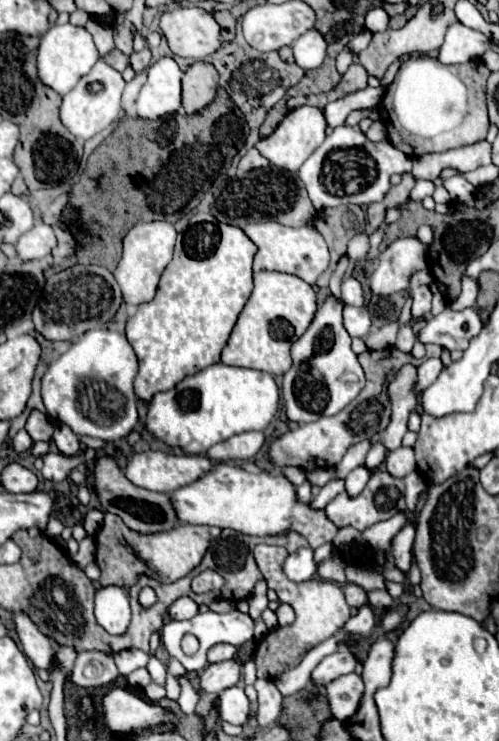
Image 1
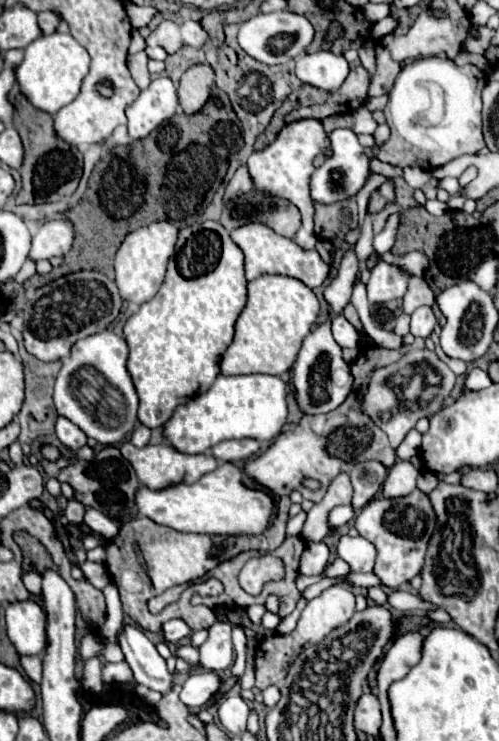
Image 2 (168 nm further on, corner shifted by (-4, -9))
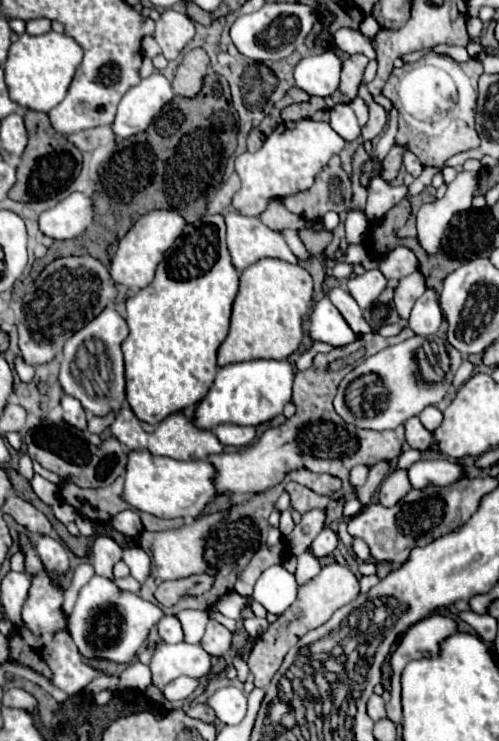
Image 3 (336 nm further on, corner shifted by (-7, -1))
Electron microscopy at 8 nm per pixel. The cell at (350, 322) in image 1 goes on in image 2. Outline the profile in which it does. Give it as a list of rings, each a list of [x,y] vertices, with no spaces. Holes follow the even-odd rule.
[[[337,316],[331,324],[331,330],[333,330],[333,338],[341,348],[357,348],[361,342],[361,334],[345,316]]]

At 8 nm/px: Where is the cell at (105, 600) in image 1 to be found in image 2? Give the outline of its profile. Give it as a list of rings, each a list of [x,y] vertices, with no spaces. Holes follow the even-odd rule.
[[[125,624],[117,636],[125,660],[135,672],[137,684],[143,684],[157,692],[167,692],[173,682],[173,674],[167,672],[165,660],[159,656],[153,642],[147,640],[143,630],[137,630],[131,624]]]

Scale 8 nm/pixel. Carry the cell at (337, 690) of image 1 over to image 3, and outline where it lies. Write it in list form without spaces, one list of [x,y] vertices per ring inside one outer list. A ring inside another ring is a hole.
[[[372,694],[372,698],[368,700],[368,716],[378,722],[380,718],[386,716],[386,708],[384,708],[384,700],[378,694]]]

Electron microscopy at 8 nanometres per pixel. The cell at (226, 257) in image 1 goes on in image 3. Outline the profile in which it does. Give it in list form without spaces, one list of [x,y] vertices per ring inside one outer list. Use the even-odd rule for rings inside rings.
[[[220,214],[188,224],[158,264],[154,282],[126,300],[128,338],[122,342],[126,362],[126,400],[140,422],[160,424],[172,412],[200,402],[218,372],[216,352],[230,326],[232,302],[240,274],[230,262],[226,226]]]

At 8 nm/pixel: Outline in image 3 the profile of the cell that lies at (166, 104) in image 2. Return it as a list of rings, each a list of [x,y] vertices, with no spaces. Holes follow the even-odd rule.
[[[160,72],[140,80],[140,84],[130,88],[118,104],[116,118],[110,124],[114,136],[130,138],[144,132],[160,108],[172,100],[172,96],[172,86]]]

